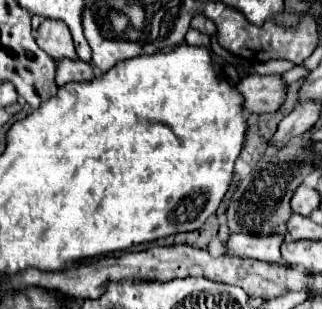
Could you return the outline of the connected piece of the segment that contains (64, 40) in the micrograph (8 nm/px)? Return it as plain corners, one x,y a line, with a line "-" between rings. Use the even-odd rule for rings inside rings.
44,19
42,25
36,31
36,41
54,61
78,59
78,55
74,51
72,35
70,35
68,27
62,21

